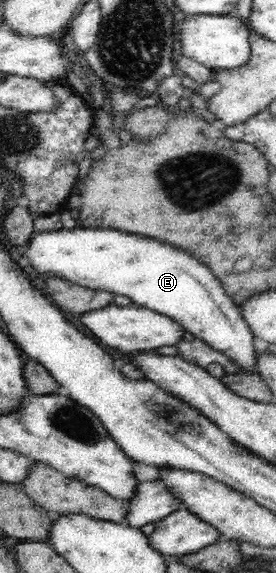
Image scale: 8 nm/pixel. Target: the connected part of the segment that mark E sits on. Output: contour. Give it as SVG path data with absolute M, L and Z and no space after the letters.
M62 227L56 231L36 231L27 245L28 249L23 256L31 260L30 265L41 275L60 276L73 284L90 289L105 289L115 294L125 295L131 303L154 309L156 312L174 318L186 328L187 332L204 340L212 348L226 353L232 362L238 362L242 371L248 373L256 371L254 334L242 315L241 304L226 293L216 274L190 251L154 238L142 237L136 233L84 227L75 227L71 230Z

